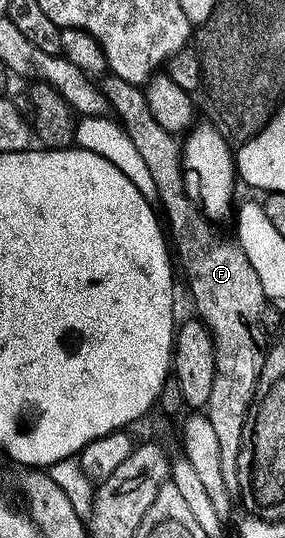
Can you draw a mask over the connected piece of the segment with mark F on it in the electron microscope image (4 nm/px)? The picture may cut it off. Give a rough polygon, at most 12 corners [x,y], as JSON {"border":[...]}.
{"border":[[100,88],[148,166],[173,253],[214,340],[204,414],[237,493],[268,299],[242,245],[186,191],[179,137],[145,91]]}

